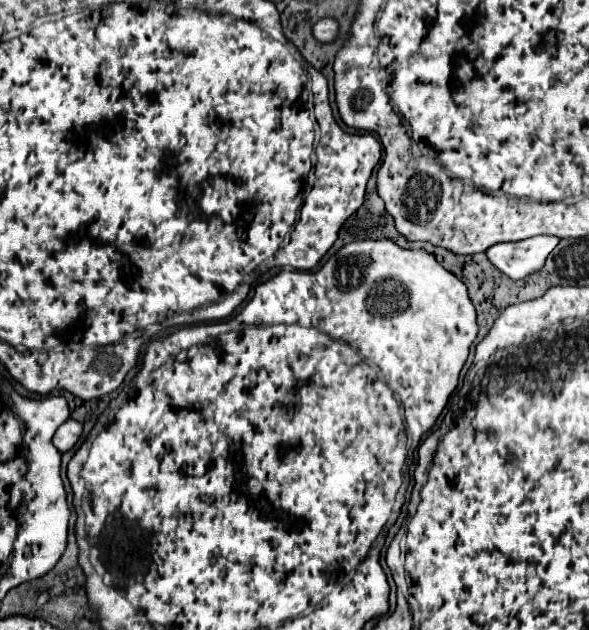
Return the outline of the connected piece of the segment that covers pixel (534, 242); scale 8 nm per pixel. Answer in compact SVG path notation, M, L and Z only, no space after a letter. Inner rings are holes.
M533 236L521 242L493 244L487 250L487 256L503 274L513 280L521 280L545 264L545 258L551 254L557 242L559 238L555 236Z

